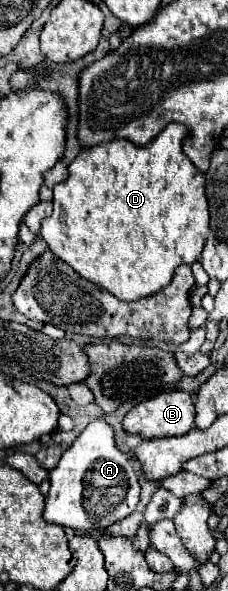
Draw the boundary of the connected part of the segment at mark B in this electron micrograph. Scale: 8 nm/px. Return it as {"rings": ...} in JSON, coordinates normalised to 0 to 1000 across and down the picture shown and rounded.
{"rings":[[[715,662],[601,689],[583,689],[539,723],[557,733],[601,733],[627,743],[811,736],[846,726],[855,685],[820,662]]]}

